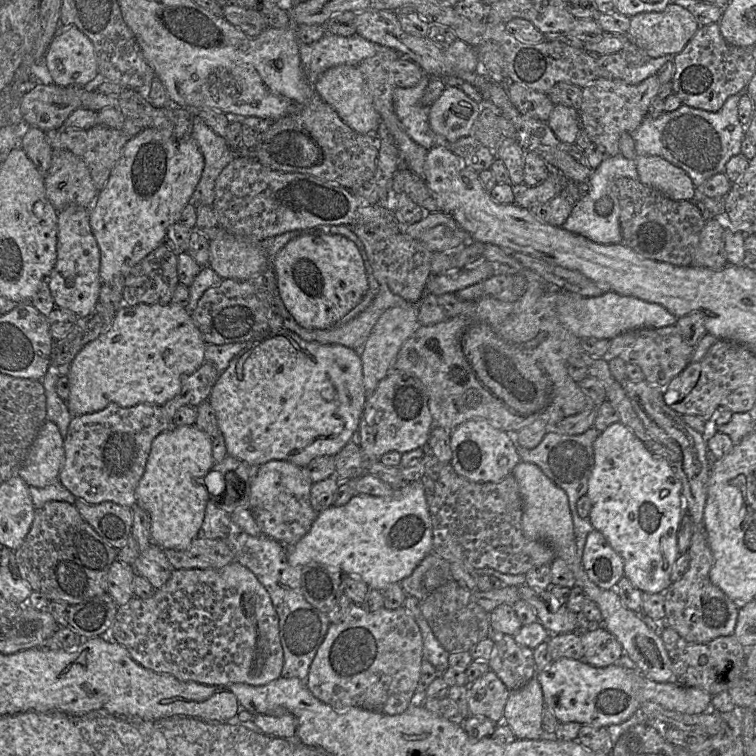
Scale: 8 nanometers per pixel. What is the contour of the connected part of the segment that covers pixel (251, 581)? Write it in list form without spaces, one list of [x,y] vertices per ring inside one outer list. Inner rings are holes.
[[[234,561],[219,569],[176,569],[169,580],[148,599],[132,597],[126,604],[118,607],[110,629],[111,640],[124,646],[134,661],[158,673],[170,674],[179,680],[194,681],[206,685],[247,684],[266,685],[281,676],[283,649],[279,637],[279,618],[271,598],[256,576],[246,567]]]

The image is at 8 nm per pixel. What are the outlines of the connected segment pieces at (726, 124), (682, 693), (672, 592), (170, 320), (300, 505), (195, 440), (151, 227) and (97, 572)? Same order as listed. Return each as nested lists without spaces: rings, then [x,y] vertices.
[[[746,89],[730,96],[717,112],[681,105],[673,112],[664,112],[656,118],[646,115],[632,132],[638,156],[659,156],[681,168],[700,188],[715,174],[724,172],[727,162],[741,153],[741,143],[746,135],[738,118],[738,103]]]
[[[560,658],[537,672],[536,678],[542,689],[544,704],[560,723],[578,722],[591,727],[622,723],[632,717],[645,701],[656,702],[671,711],[695,715],[710,707],[712,699],[712,695],[699,688],[655,682],[636,668],[629,669],[616,663],[599,668],[580,660]]]
[[[703,521],[703,527],[701,527],[701,530],[698,530],[694,524],[691,542],[690,542],[690,546],[688,548],[687,553],[689,554],[689,558],[690,558],[689,566],[687,570],[678,581],[673,582],[664,592],[664,597],[665,597],[664,623],[665,625],[673,628],[681,637],[683,637],[688,642],[697,643],[697,644],[704,644],[704,643],[710,642],[711,640],[720,636],[734,635],[734,630],[735,630],[735,626],[736,626],[736,622],[738,618],[738,612],[741,607],[737,603],[735,603],[733,600],[731,600],[719,587],[715,586],[710,581],[709,572],[713,566],[714,558],[713,558],[712,552],[710,550],[710,547],[708,545],[708,541],[706,538],[706,530],[704,527],[704,521]]]
[[[171,303],[121,306],[110,328],[86,344],[73,359],[67,374],[70,386],[67,406],[74,417],[98,412],[110,403],[122,408],[138,404],[162,406],[180,392],[185,380],[205,362],[206,345],[185,308]]]
[[[281,460],[260,465],[256,477],[251,479],[248,509],[262,534],[287,547],[305,536],[318,515],[310,503],[312,485],[304,467]]]
[[[195,425],[172,426],[152,442],[144,474],[136,490],[136,504],[150,517],[151,543],[162,549],[185,550],[197,537],[210,499],[205,478],[215,464],[213,440]]]
[[[155,128],[142,129],[140,133],[128,140],[121,156],[115,164],[104,188],[98,193],[95,201],[89,207],[90,226],[100,250],[100,279],[101,284],[111,281],[116,276],[126,276],[148,254],[164,244],[167,231],[177,222],[182,209],[190,203],[195,188],[199,182],[204,167],[204,157],[197,143],[193,139],[177,140],[169,131],[160,131]]]
[[[50,501],[35,510],[31,528],[22,545],[14,553],[21,577],[34,592],[40,592],[50,601],[78,604],[107,592],[109,570],[117,558],[118,550],[108,544],[84,520],[74,504]]]

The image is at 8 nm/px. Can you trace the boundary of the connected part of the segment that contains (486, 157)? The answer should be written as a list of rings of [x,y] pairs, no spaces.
[[[471,135],[461,137],[447,145],[454,154],[465,161],[470,169],[476,172],[490,169],[497,158],[494,150],[482,145]]]

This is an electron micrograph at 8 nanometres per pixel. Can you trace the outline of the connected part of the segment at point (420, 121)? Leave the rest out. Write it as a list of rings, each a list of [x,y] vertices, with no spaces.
[[[424,74],[415,86],[393,89],[394,111],[405,132],[417,144],[427,150],[440,142],[429,123],[430,107],[421,103],[430,76]]]

